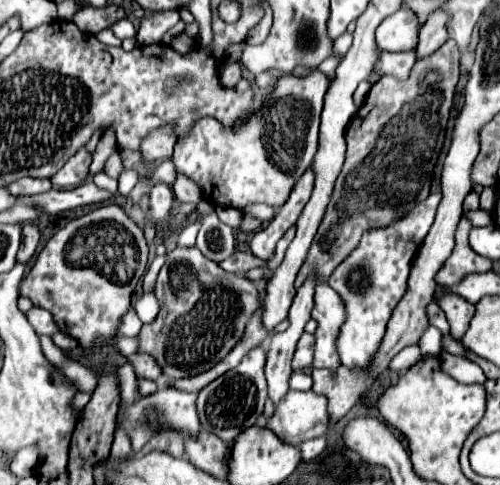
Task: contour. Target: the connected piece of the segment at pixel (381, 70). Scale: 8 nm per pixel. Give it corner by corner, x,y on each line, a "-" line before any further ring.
416,49
402,51
402,53
382,53
374,73
368,77
368,83
374,85
386,75
392,75
396,79
408,79
414,63
416,63

